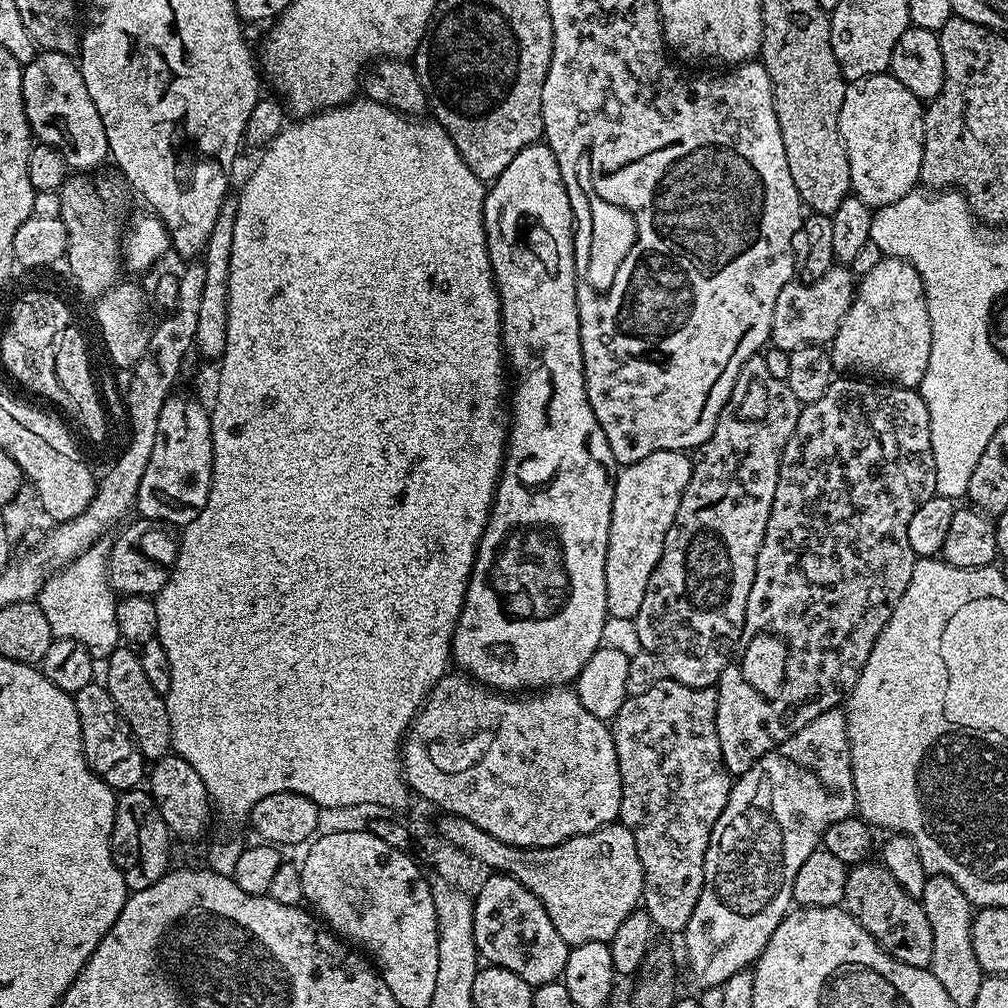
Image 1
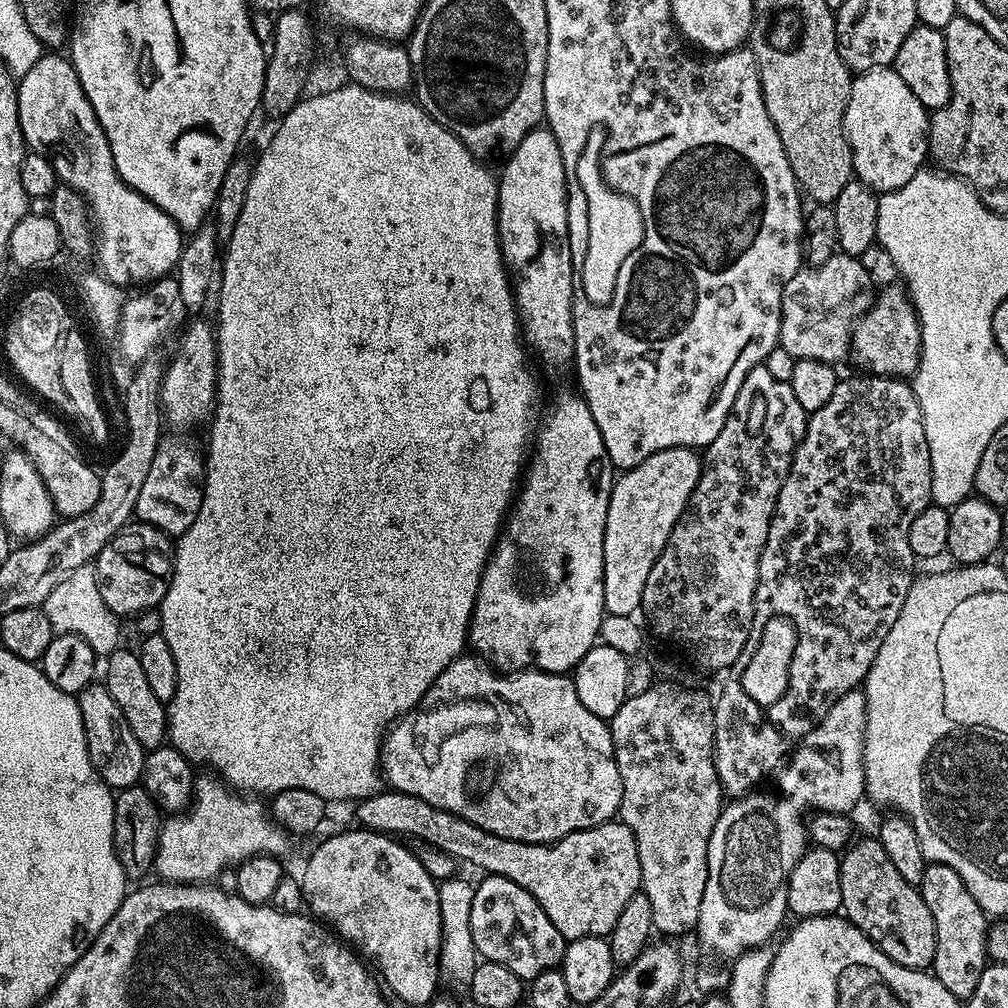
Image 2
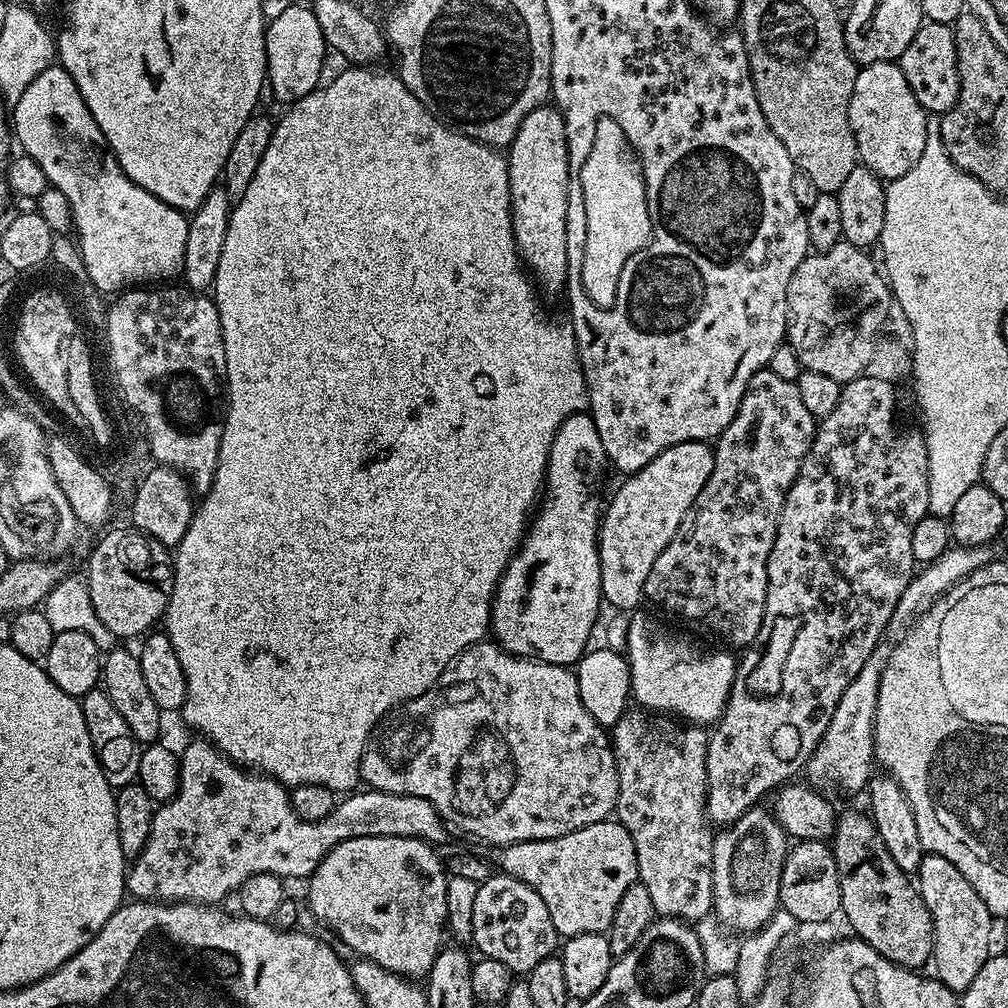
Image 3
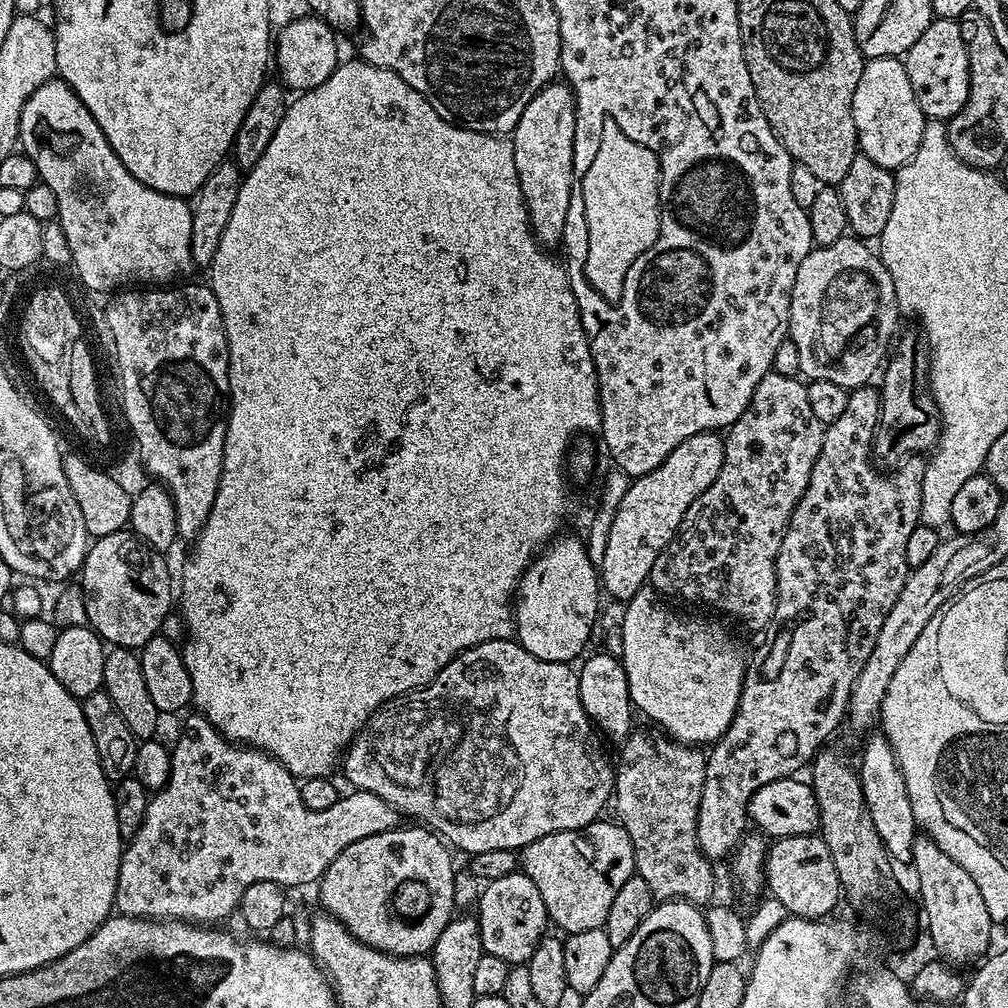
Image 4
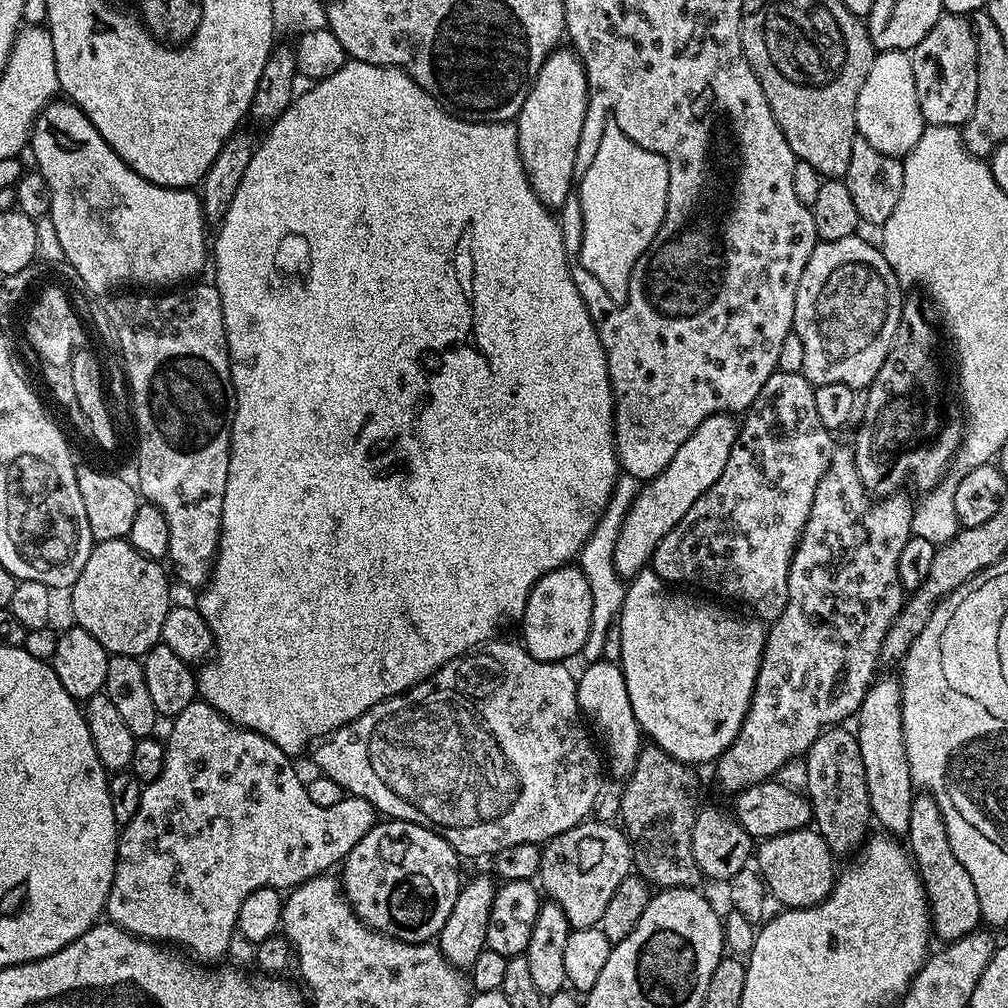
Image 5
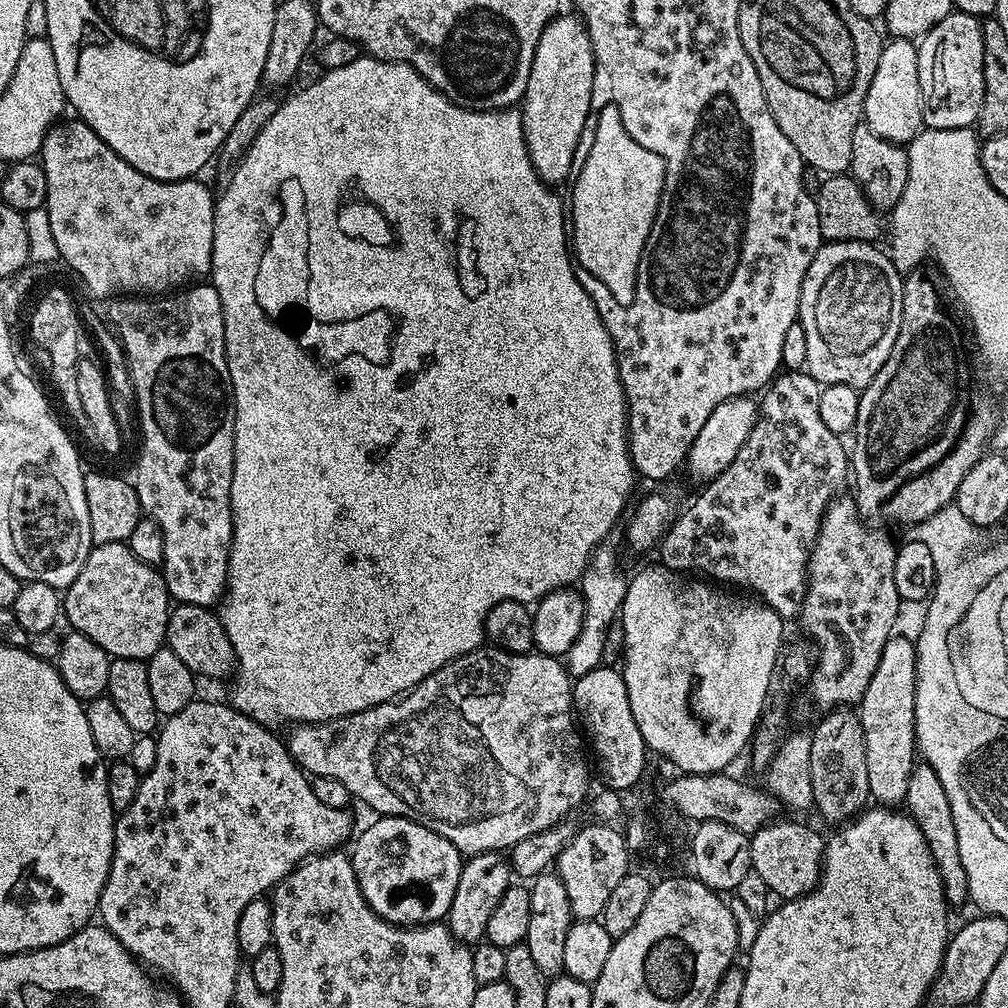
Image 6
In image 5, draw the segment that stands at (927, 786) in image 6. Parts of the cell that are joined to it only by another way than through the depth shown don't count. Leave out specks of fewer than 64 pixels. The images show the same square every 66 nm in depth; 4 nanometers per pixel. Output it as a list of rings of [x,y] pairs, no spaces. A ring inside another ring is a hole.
[[[927,794],[913,795],[906,844],[920,874],[920,880],[924,883],[924,894],[928,898],[930,909],[931,931],[935,935],[937,932],[944,942],[951,942],[977,931],[982,924],[978,890],[974,890],[974,882],[970,874],[966,874],[966,866],[958,862],[958,854],[954,854],[950,846],[946,822],[934,797]]]

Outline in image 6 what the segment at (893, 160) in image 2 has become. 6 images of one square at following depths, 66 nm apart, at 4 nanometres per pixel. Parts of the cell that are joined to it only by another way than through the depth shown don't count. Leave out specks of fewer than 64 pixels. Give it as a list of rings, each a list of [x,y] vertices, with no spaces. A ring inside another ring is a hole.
[[[889,39],[880,49],[878,70],[874,70],[870,90],[866,90],[863,123],[867,124],[870,130],[874,130],[874,134],[878,134],[878,138],[886,138],[901,146],[907,146],[924,128],[924,103],[922,102],[922,86],[918,86],[918,54],[916,49],[917,45],[911,39]]]

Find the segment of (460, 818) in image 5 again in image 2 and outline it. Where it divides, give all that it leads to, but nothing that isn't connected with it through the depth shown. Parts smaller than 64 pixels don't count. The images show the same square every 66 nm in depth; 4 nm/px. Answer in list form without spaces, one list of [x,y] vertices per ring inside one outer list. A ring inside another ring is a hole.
[[[461,654],[456,657],[456,660],[446,670],[442,670],[442,674],[430,686],[430,690],[426,690],[426,694],[421,700],[416,703],[416,707],[410,712],[404,713],[399,720],[395,721],[387,729],[386,735],[383,737],[380,745],[380,767],[383,779],[386,781],[389,789],[405,792],[414,798],[422,798],[426,802],[430,802],[436,808],[445,808],[448,812],[453,812],[456,816],[461,816],[466,822],[470,822],[474,826],[478,826],[482,830],[486,830],[495,836],[502,838],[510,838],[511,840],[521,840],[527,844],[554,844],[557,840],[566,838],[575,832],[581,832],[587,828],[593,828],[599,824],[607,824],[619,813],[620,803],[622,802],[622,778],[618,774],[618,762],[614,754],[614,746],[612,745],[612,729],[603,719],[596,717],[582,704],[578,698],[578,690],[576,689],[573,677],[568,674],[561,674],[558,672],[542,672],[539,670],[525,670],[522,672],[509,672],[507,674],[489,666],[485,661],[481,660],[475,654]]]

